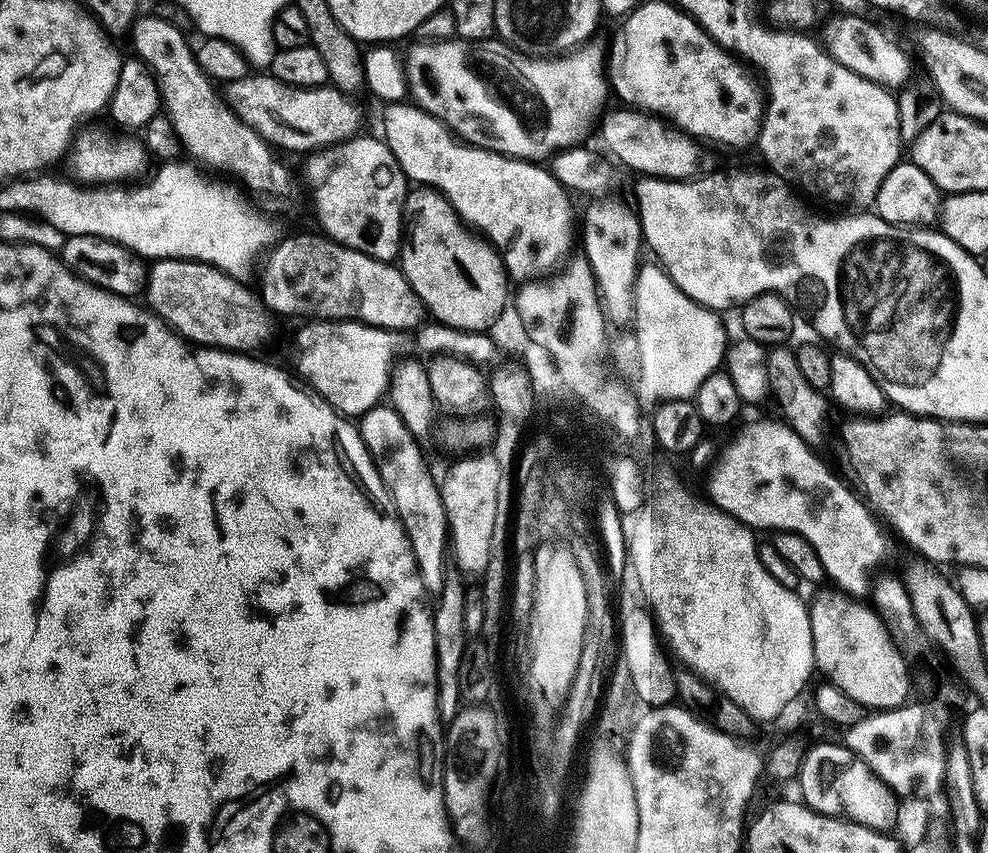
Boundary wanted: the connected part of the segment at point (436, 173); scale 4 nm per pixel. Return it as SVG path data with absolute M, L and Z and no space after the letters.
M392 102L385 108L388 109L384 112L382 139L409 181L444 193L461 220L477 233L483 234L488 243L499 252L509 277L516 279L517 276L518 281L524 282L541 274L545 265L560 252L572 229L567 212L569 193L563 184L557 182L551 171L536 162L513 160L511 156L466 144L453 136L442 121L417 108L415 103Z

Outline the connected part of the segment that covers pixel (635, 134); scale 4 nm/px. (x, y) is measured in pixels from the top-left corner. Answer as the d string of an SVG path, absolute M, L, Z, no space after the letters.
M620 106L617 112L610 112L599 121L598 132L600 128L600 136L604 139L605 146L626 167L633 168L636 172L644 172L640 174L648 178L679 181L695 177L701 171L700 148L696 145L699 143L667 119L643 110L629 110L624 106Z

